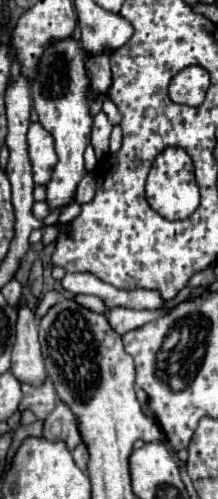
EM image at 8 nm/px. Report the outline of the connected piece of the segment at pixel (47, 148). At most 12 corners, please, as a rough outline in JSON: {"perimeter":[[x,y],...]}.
{"perimeter":[[29,126],[33,180],[47,184],[57,162],[53,136]]}

